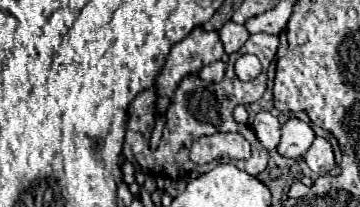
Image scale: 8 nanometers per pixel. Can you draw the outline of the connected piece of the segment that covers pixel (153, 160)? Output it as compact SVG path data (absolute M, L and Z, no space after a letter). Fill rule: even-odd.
M256 33L256 35L250 35L248 41L242 45L240 51L232 53L232 63L228 65L228 71L224 75L224 79L220 83L204 83L198 75L188 75L182 79L182 83L178 85L178 89L174 91L172 99L170 99L170 105L168 105L168 111L166 111L166 123L164 123L164 131L162 131L162 141L160 141L160 147L156 151L150 149L148 141L150 141L150 127L148 127L148 107L142 107L142 99L140 95L128 105L128 123L126 123L126 139L124 139L124 149L122 149L122 155L126 161L138 165L140 169L148 171L150 175L166 175L170 179L182 179L186 177L190 171L198 171L198 173L206 173L210 171L212 167L206 165L206 167L198 167L190 161L188 157L188 151L190 151L190 145L194 139L202 137L202 135L214 135L216 131L238 131L242 133L250 145L252 145L252 157L248 161L236 161L238 169L250 173L250 175L258 175L266 169L268 165L268 151L260 145L260 141L256 139L254 131L250 131L248 125L240 125L232 119L232 111L236 105L240 103L254 103L262 97L262 93L266 91L266 71L268 71L268 65L270 61L274 59L276 55L276 49L278 49L278 37L276 35L268 35L268 33ZM242 53L256 53L256 57L260 59L262 63L262 73L244 83L236 77L234 73L234 61L242 55Z

